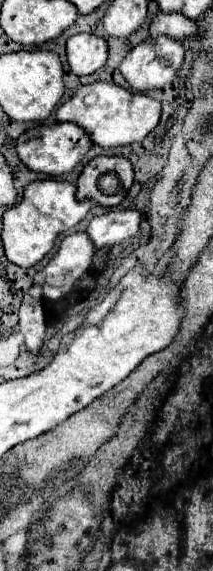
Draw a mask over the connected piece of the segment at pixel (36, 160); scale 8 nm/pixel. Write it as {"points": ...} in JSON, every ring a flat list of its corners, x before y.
{"points":[[57,122,53,126,35,126,21,134,17,138,17,154,27,168,49,176,61,176,71,172,81,162,91,144,91,138,87,138,87,134,83,134,83,130,79,130,79,126,75,126,73,122]]}

